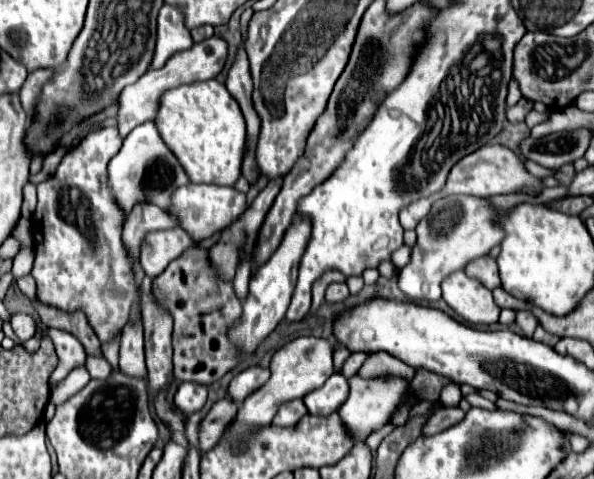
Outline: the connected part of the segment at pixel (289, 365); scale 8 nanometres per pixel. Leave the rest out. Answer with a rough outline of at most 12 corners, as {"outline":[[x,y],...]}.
{"outline":[[299,337],[273,355],[235,433],[269,425],[281,403],[335,373],[333,341]]}

